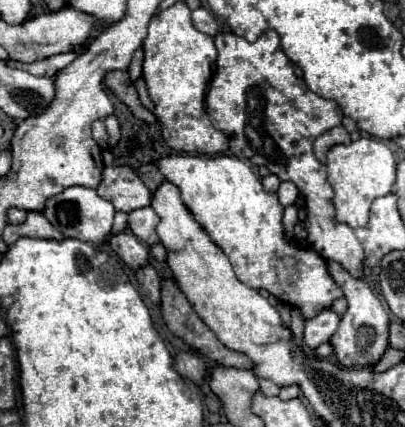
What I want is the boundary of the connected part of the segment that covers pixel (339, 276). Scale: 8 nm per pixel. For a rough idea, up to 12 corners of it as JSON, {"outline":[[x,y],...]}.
{"outline":[[337,262],[329,274],[349,302],[331,338],[345,368],[375,366],[389,316],[365,280]]}

